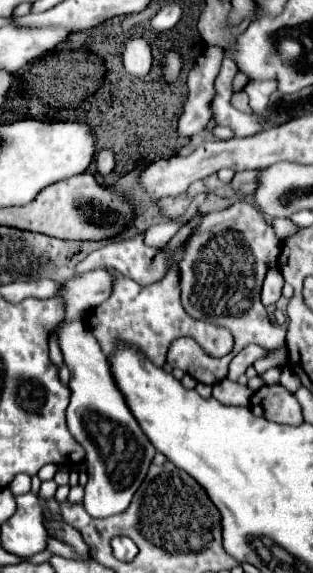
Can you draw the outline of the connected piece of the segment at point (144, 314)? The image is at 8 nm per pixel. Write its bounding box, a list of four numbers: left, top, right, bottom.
[87,267,233,367]

